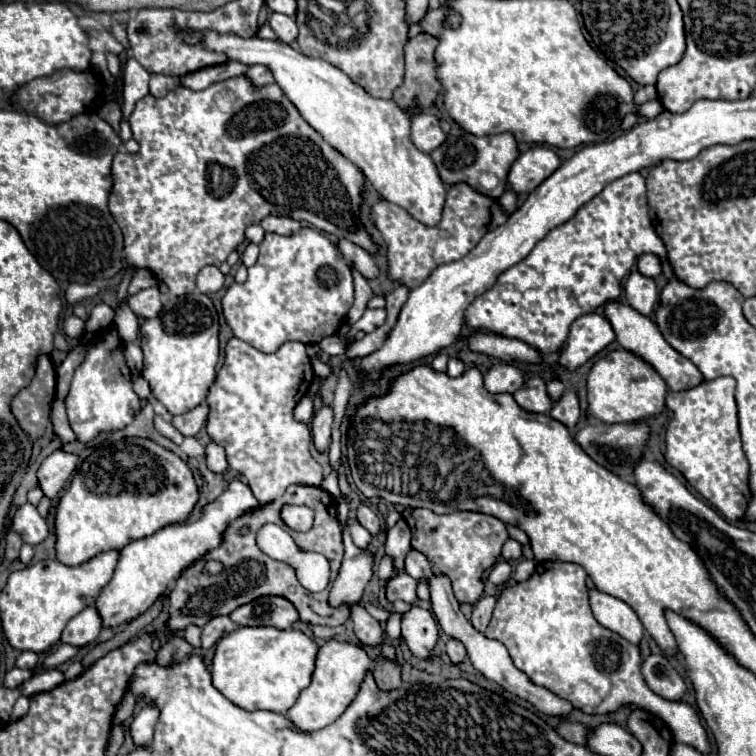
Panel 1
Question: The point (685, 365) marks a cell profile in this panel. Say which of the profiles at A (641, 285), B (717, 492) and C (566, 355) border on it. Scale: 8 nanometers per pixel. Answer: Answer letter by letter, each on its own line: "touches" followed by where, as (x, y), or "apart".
A: touches (636, 309)
B: touches (686, 389)
C: touches (610, 325)

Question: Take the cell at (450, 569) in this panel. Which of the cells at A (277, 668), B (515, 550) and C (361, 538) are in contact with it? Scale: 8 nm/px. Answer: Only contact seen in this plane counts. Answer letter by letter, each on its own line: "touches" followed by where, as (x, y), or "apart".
A: apart
B: touches (502, 547)
C: apart

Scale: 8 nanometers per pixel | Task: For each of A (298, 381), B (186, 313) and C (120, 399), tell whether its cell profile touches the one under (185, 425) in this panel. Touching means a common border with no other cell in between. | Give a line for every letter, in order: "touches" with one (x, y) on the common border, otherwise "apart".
A: touches (207, 416)
B: touches (189, 410)
C: apart

